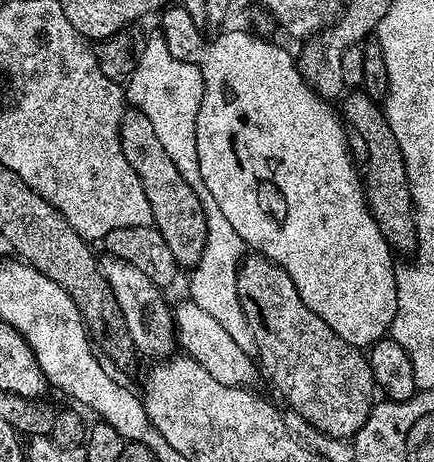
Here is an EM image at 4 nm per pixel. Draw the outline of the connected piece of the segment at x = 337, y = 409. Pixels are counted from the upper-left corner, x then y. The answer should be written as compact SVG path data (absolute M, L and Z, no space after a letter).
M244 256L237 275L237 295L253 331L258 364L271 376L286 404L313 427L334 437L354 438L377 401L375 376L364 350L337 336L301 299L293 279L268 257Z

